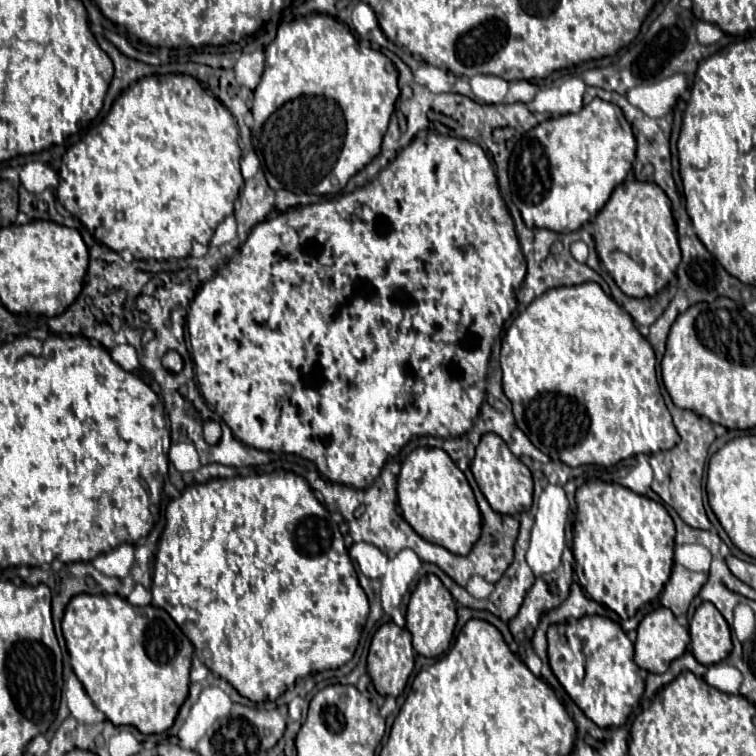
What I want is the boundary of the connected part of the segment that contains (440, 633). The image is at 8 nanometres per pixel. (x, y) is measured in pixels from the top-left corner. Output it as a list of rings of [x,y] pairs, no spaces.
[[[427,574],[419,580],[415,592],[411,594],[409,606],[407,606],[407,630],[413,634],[413,648],[415,652],[427,656],[427,658],[437,658],[443,652],[449,650],[455,622],[457,622],[457,612],[455,612],[455,600],[449,594],[449,590],[443,586],[443,582],[435,574]]]

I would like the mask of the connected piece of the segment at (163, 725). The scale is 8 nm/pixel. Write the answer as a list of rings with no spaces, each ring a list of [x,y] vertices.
[[[77,594],[65,608],[63,638],[71,654],[71,666],[93,704],[115,726],[135,726],[143,734],[159,734],[171,728],[189,694],[189,668],[193,644],[173,618],[153,604],[133,606],[117,594]]]

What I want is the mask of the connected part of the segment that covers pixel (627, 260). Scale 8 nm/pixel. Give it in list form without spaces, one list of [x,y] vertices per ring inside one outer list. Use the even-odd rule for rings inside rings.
[[[623,182],[595,218],[595,246],[601,262],[623,290],[633,298],[655,296],[675,276],[681,262],[677,226],[667,194],[655,182]]]

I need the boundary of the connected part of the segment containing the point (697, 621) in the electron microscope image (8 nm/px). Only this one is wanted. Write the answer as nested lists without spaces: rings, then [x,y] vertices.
[[[705,602],[695,610],[689,624],[689,632],[691,650],[697,662],[711,666],[723,662],[731,654],[731,630],[721,612],[713,608],[713,604]]]

